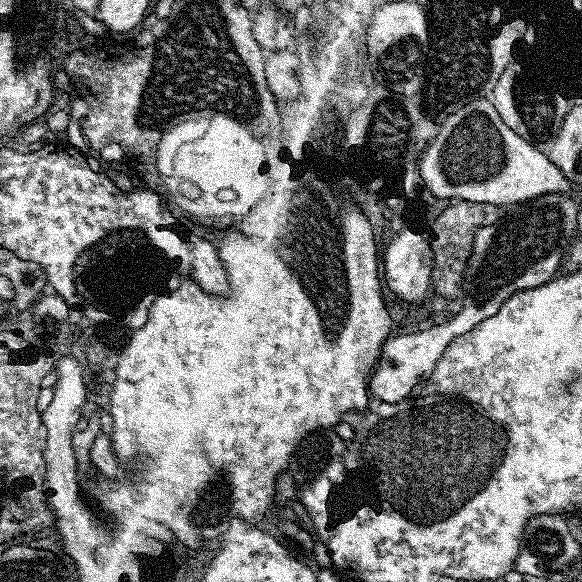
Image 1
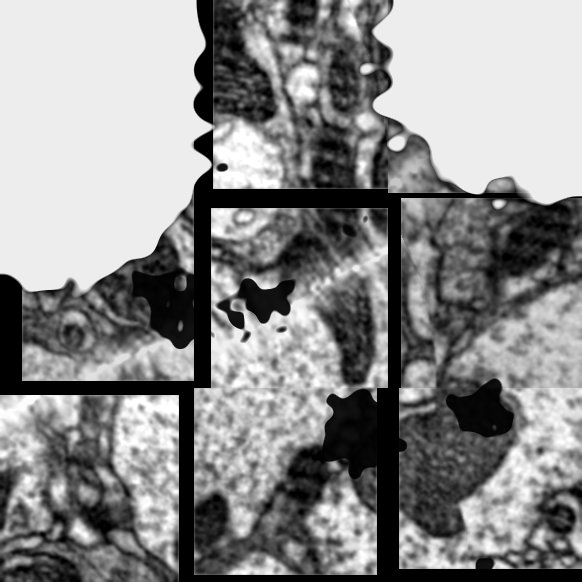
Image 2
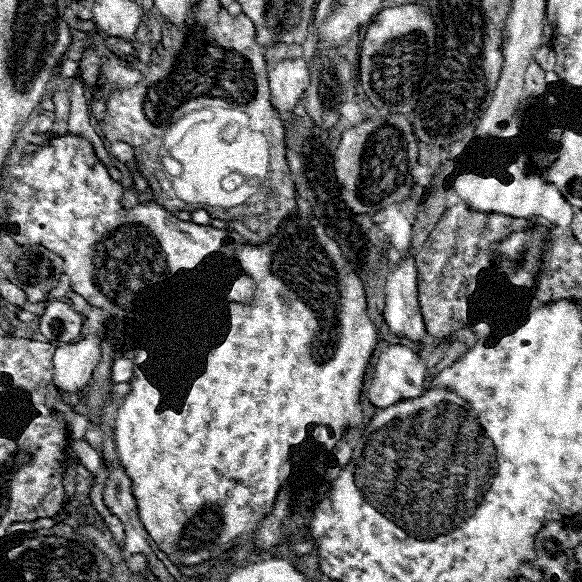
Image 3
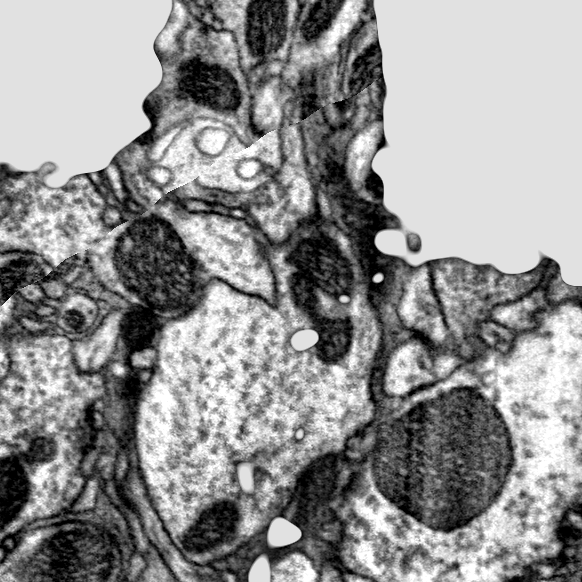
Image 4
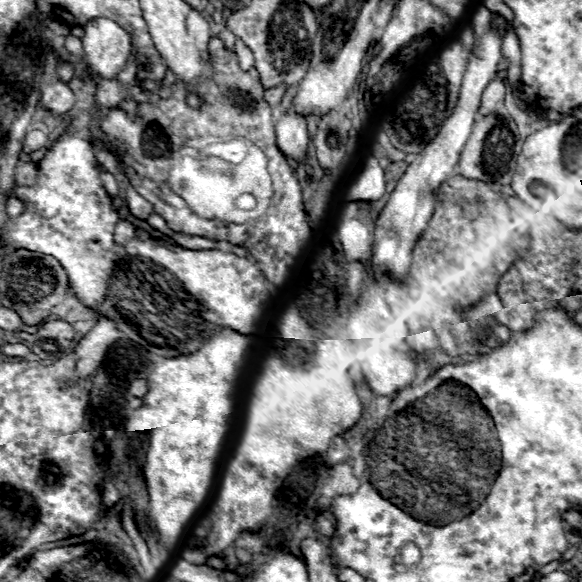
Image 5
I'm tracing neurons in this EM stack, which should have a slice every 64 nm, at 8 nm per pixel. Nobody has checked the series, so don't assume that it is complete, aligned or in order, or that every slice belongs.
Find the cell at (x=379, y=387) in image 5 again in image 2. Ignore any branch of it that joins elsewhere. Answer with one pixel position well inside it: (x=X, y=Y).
(x=425, y=384)

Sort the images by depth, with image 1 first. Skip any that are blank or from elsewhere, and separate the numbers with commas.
1, 2, 3, 4, 5

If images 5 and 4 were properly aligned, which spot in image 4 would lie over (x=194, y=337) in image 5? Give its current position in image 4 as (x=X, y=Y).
(x=198, y=301)

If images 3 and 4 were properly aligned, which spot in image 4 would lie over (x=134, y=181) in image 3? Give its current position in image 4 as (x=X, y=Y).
(x=118, y=192)

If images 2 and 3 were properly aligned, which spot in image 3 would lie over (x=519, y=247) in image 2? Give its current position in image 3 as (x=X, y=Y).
(x=502, y=262)

